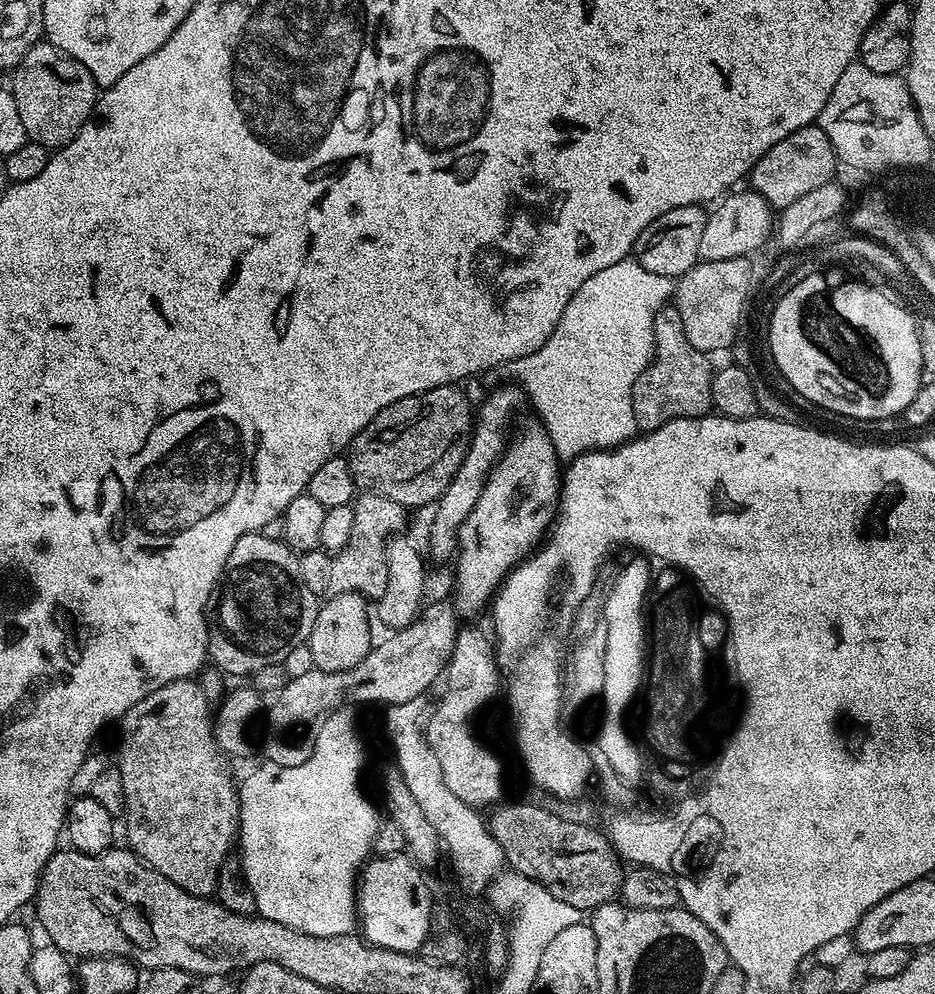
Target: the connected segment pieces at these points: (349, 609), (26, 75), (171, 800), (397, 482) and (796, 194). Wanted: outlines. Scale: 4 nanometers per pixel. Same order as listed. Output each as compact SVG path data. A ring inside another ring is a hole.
M357 592L329 595L326 600L316 609L316 621L306 643L319 671L351 672L368 657L374 647L369 601Z
M47 42L34 45L12 76L10 91L14 94L29 141L49 150L64 147L76 137L98 99L97 82L86 66Z
M189 678L187 680L175 680L142 698L130 710L120 715L120 741L116 744L116 752L120 757L114 760L115 767L122 774L122 790L126 790L124 799L124 814L122 823L128 831L127 847L135 852L144 863L150 865L158 874L170 878L182 890L186 890L195 896L211 897L216 891L216 880L220 877L220 868L229 859L228 851L234 848L234 837L238 832L238 821L240 819L240 797L238 795L238 784L232 778L229 768L229 757L221 752L216 744L216 737L212 735L212 706L208 703L202 692L199 681Z
M454 384L438 386L383 408L346 449L350 474L357 489L374 496L390 498L390 502L398 502L405 510L424 508L427 504L428 507L435 505L446 486L450 486L454 474L458 474L458 466L462 466L468 444L472 441L474 404L472 408L462 389Z
M819 123L807 124L802 130L794 130L794 134L782 138L778 146L766 150L764 157L752 167L750 188L773 209L783 210L790 202L802 198L802 194L810 194L810 190L818 190L818 186L833 183L836 168L836 151L830 138L826 138Z

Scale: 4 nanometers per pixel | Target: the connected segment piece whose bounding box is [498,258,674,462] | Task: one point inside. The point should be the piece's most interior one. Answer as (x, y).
(581, 380)

